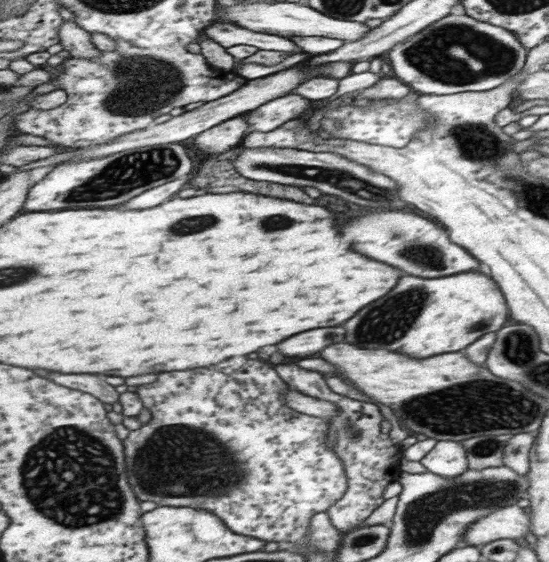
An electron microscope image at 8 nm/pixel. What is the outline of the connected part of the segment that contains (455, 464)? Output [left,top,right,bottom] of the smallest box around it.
[419,441,469,478]

